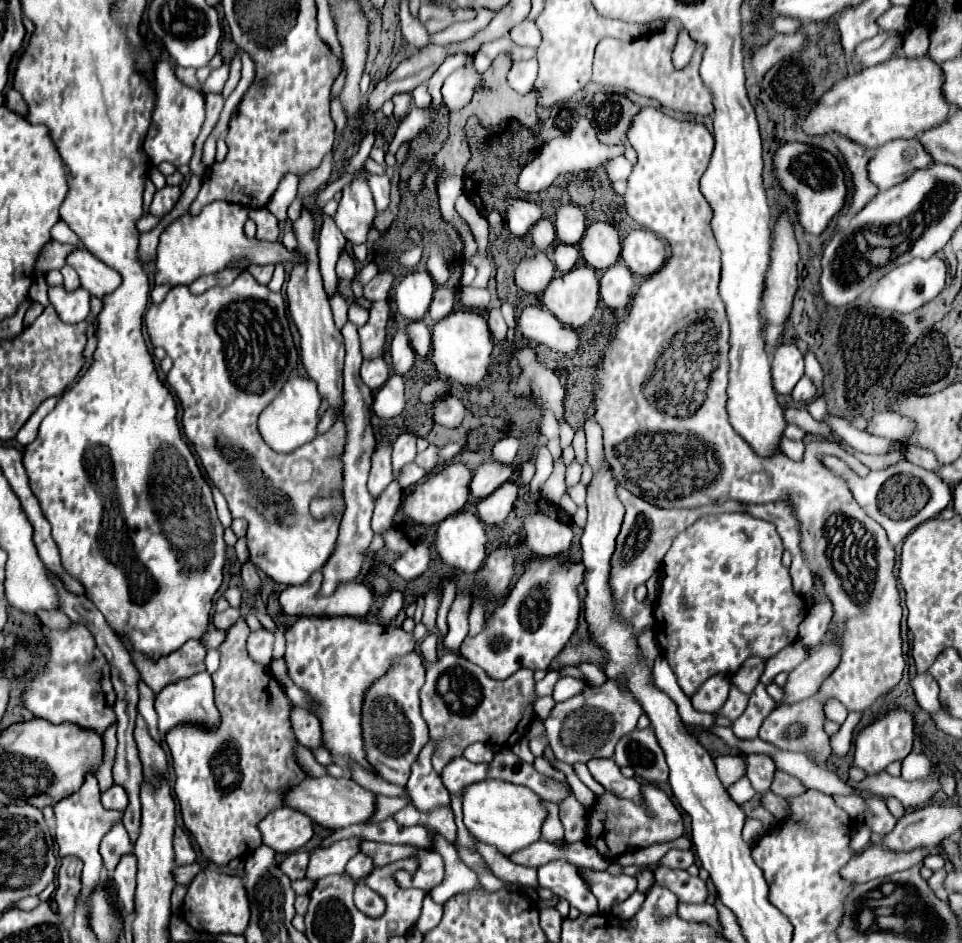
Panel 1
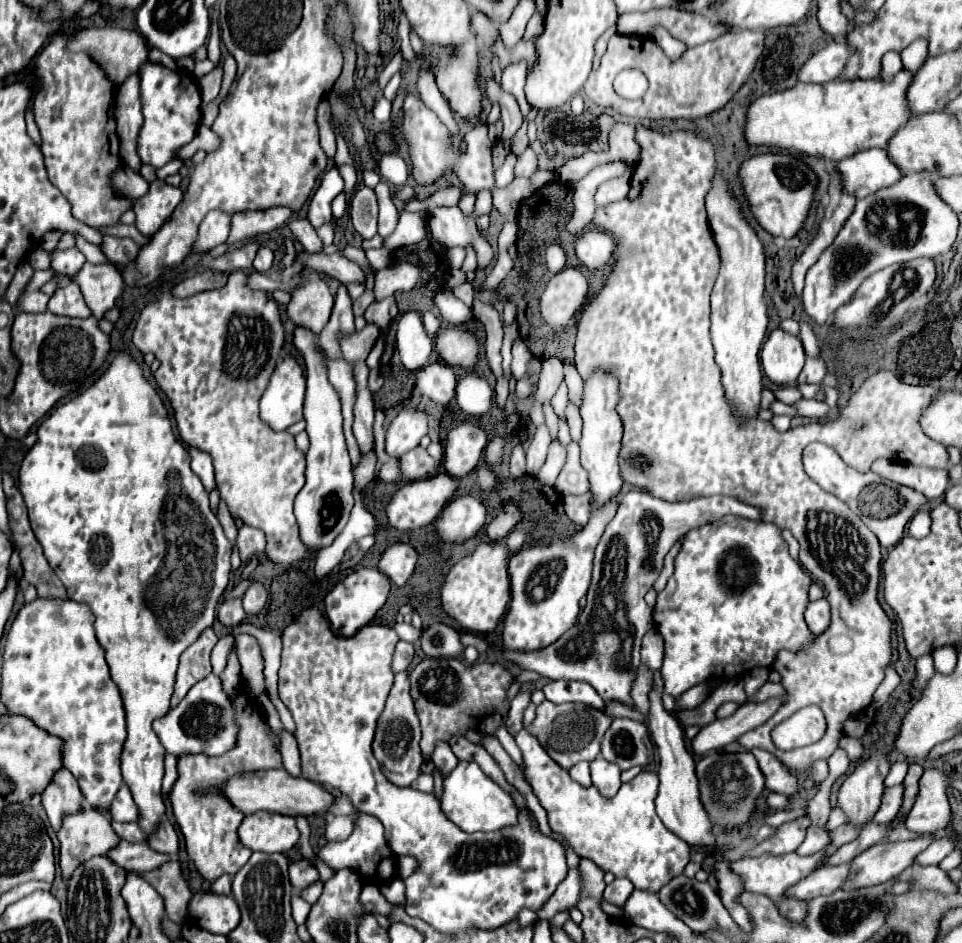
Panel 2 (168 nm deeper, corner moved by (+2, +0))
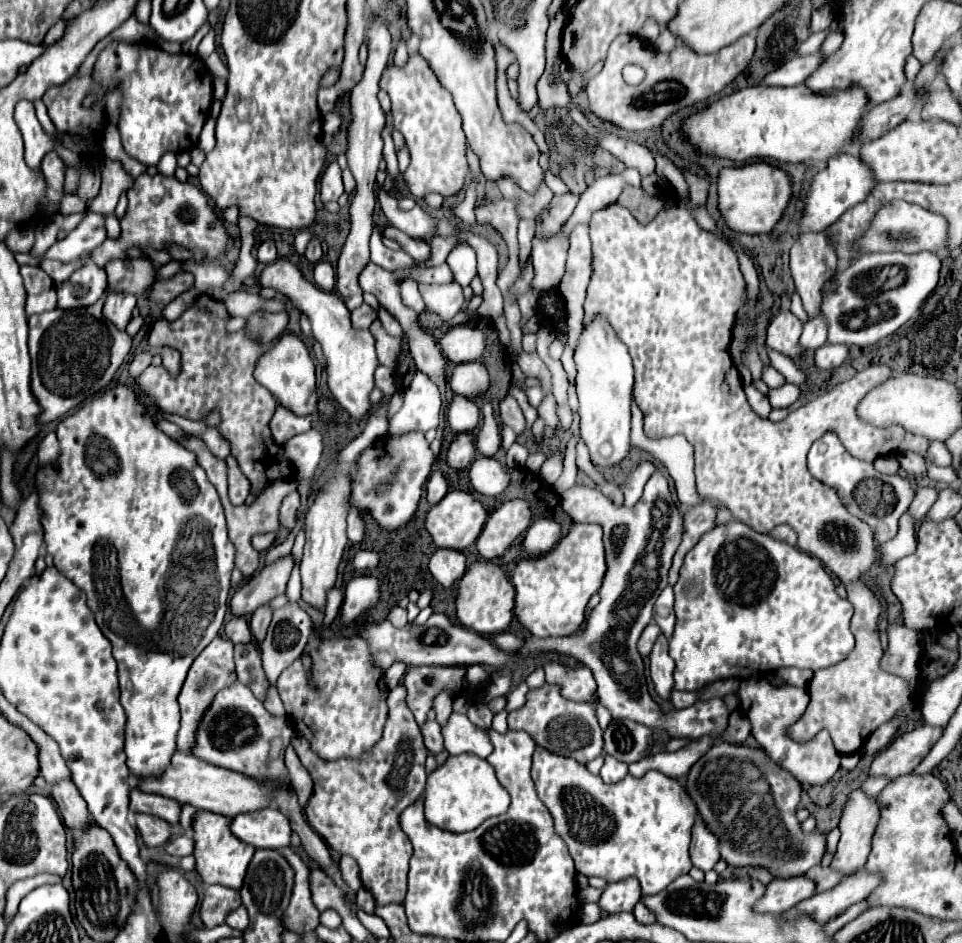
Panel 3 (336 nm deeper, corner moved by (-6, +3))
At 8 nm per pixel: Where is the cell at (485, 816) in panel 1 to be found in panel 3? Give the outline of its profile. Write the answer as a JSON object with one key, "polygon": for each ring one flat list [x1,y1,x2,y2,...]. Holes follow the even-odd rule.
{"polygon":[[474,753,448,757,444,765,440,765,434,773,428,775,428,785,424,791,426,819,440,829,448,829,454,833,472,831,486,819,506,813,508,805,510,795,496,779,494,767]]}

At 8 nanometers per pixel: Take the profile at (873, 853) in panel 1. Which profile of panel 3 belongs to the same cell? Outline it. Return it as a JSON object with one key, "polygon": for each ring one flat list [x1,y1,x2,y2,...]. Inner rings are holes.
{"polygon":[[806,875,774,879,770,885,766,885,766,893,756,903,756,911,784,913,786,909,792,909,794,905,798,905,798,901,804,901,814,893,814,881,810,881]]}

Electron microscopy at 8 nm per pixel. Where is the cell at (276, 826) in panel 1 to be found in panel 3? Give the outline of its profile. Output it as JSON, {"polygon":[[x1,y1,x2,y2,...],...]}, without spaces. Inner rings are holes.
{"polygon":[[274,807,252,813,242,813,232,819,232,833,256,849,282,849,290,847,292,827,288,817]]}

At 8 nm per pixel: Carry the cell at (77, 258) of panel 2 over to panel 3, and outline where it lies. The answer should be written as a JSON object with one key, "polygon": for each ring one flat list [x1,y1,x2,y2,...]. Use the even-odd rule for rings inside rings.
{"polygon":[[88,211,88,215,82,219,82,223,68,233,66,239,56,241,46,253,44,259,58,259,58,261,76,261,82,255,90,253,98,245,102,245,106,239,104,229,104,215]]}

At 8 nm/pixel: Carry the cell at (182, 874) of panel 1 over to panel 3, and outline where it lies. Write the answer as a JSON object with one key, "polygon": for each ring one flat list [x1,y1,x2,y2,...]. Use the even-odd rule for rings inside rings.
{"polygon":[[62,781,62,783,54,785,52,799,58,803,60,815,70,829,82,833,92,825,90,811,86,809,86,801,82,801,82,795,78,793,78,789,72,781]]}

